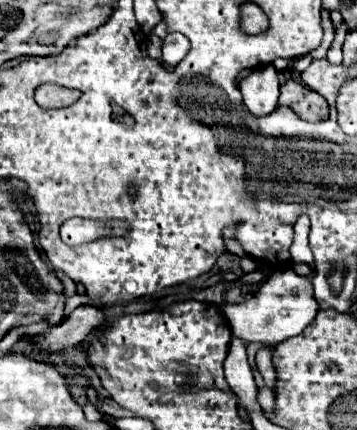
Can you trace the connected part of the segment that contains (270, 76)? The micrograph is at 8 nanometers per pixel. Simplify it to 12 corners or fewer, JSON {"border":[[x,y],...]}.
{"border":[[254,69],[238,83],[244,105],[256,117],[278,105],[278,71]]}

